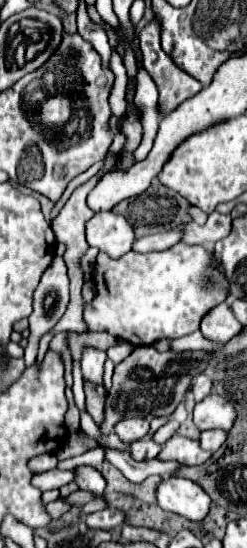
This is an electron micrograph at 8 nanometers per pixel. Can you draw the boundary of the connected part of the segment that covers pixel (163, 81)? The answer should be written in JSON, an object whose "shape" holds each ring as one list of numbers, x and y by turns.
{"shape":[[151,20,151,24,143,28,139,48,143,52,143,66,159,90,159,106,163,114,175,110,181,102,203,88,195,78,175,66,175,62,161,50,157,20]]}

